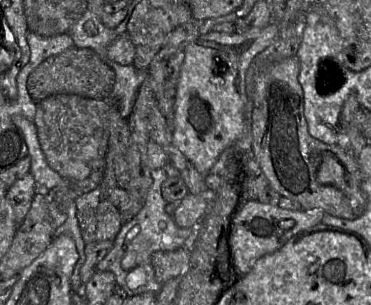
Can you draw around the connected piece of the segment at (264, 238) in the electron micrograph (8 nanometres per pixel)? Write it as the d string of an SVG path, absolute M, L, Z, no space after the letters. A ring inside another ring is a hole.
M258 200L242 204L232 219L230 231L231 261L240 277L248 274L256 261L279 250L290 238L322 222L322 209L292 211Z

